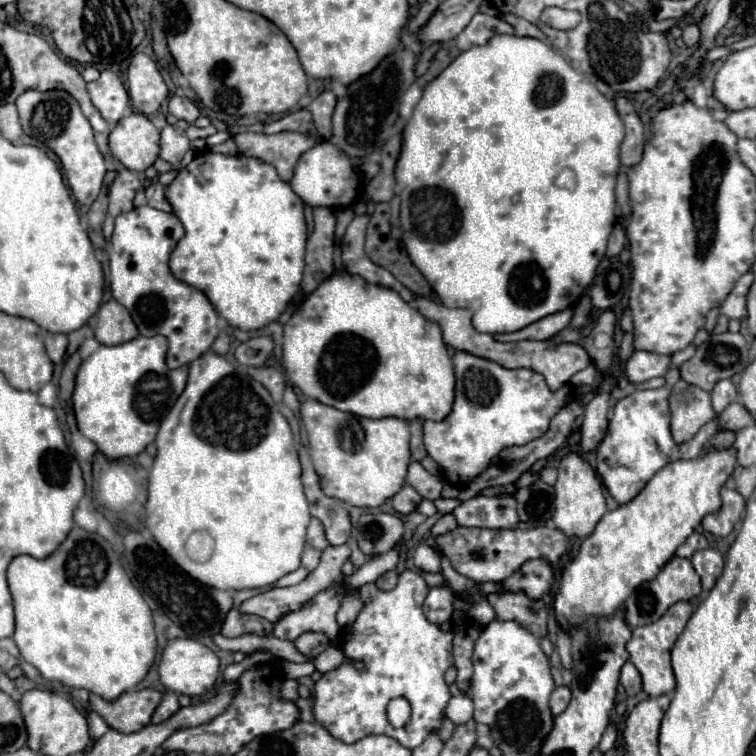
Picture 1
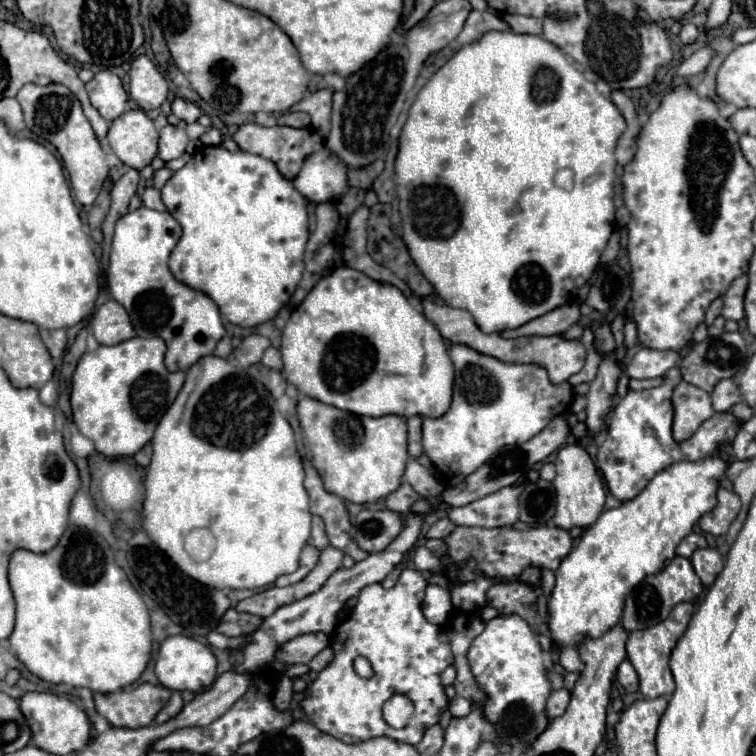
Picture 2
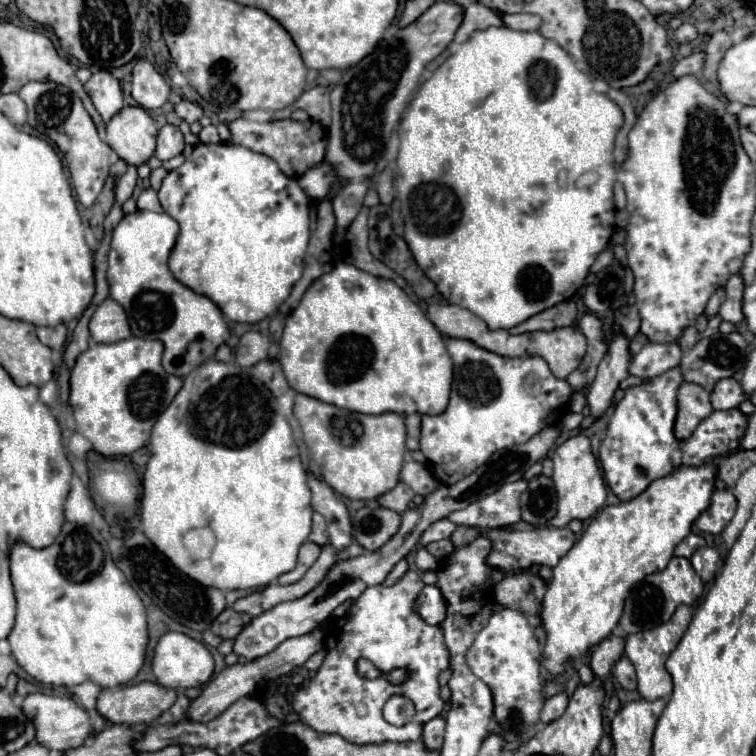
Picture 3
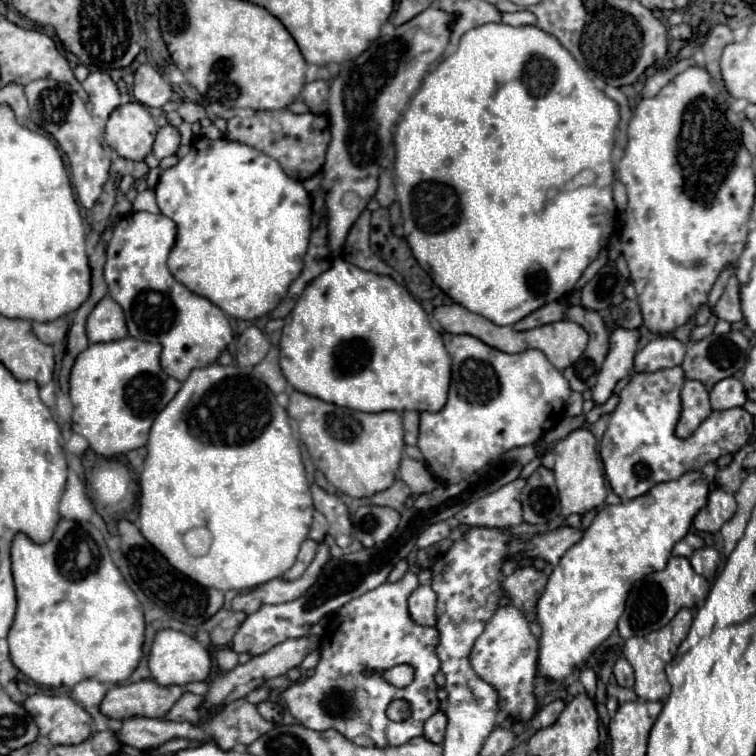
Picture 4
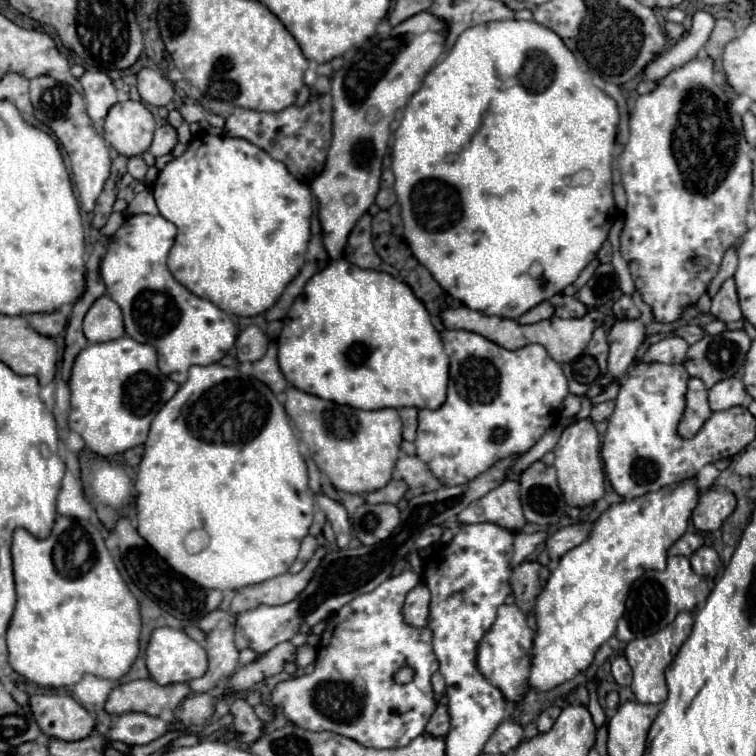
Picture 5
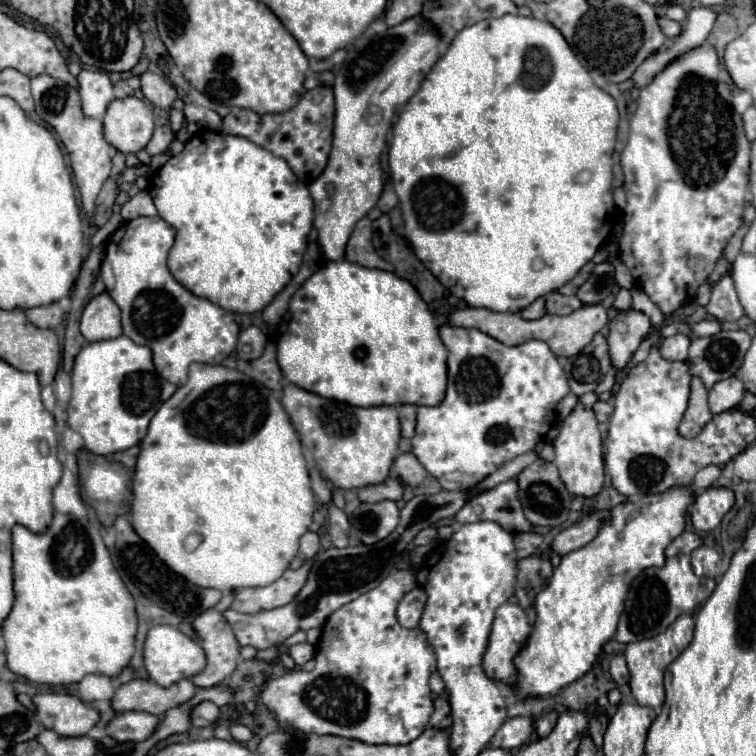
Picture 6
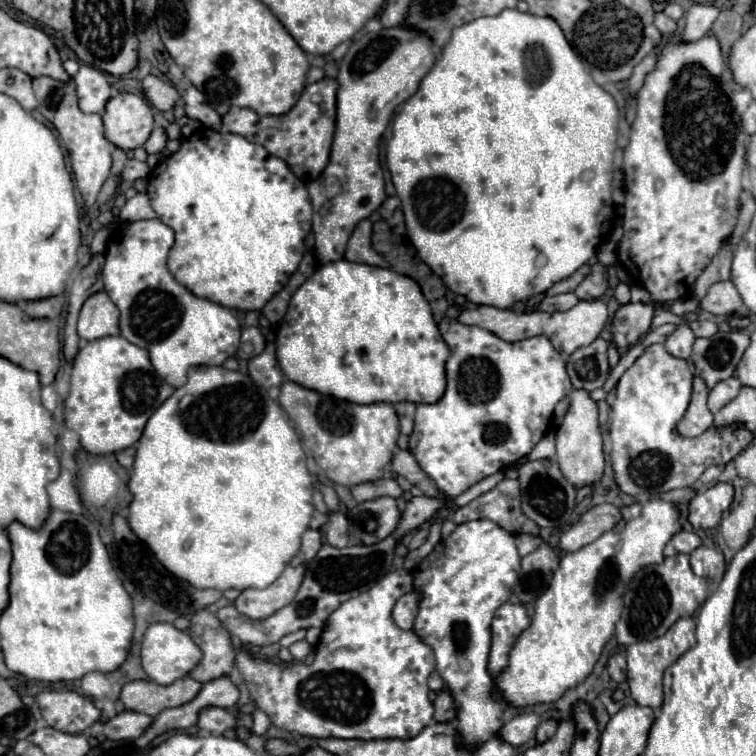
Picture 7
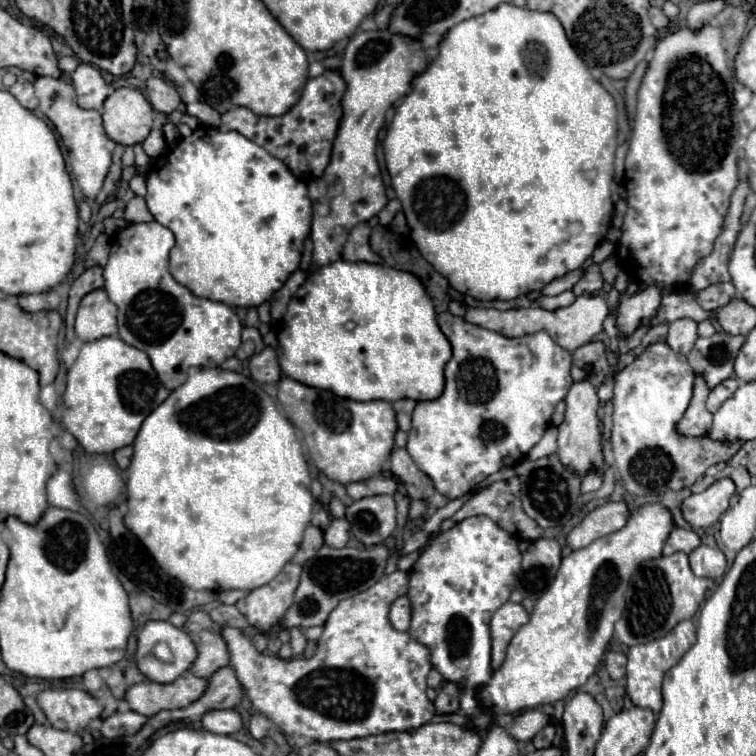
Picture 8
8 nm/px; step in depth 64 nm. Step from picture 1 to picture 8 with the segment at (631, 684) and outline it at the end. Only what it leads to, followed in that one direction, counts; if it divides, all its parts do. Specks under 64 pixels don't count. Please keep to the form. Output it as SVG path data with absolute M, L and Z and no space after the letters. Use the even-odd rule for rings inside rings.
M608 652L604 658L604 666L606 666L610 678L620 680L626 674L626 656L622 652Z

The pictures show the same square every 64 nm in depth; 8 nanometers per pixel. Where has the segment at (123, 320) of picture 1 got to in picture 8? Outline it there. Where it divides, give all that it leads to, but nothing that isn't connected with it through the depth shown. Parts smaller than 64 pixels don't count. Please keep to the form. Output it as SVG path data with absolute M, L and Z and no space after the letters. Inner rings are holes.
M92 290L80 302L76 314L76 336L84 342L98 340L102 336L116 336L116 306L108 300L108 294L100 290Z

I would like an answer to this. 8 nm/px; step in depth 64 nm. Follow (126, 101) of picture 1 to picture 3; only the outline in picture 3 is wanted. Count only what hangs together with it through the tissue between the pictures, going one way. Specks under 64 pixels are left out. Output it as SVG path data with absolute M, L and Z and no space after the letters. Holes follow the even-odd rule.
M106 70L94 72L92 78L84 84L84 90L92 98L92 104L104 122L110 122L110 118L124 108L120 82Z

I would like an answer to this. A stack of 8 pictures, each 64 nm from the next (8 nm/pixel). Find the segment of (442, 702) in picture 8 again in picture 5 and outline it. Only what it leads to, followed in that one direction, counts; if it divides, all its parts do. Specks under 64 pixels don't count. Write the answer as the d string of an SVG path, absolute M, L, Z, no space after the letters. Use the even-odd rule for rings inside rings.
M438 704L436 712L430 716L428 724L426 724L426 732L436 736L436 738L444 738L450 730L450 716L448 716L448 710L444 704Z

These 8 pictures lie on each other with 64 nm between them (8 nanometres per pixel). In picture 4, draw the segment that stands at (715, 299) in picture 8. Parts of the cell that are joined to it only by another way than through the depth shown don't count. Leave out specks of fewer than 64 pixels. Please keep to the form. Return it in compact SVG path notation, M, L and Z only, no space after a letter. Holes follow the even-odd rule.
M734 274L730 276L722 298L718 300L718 304L714 308L714 314L720 320L726 320L730 324L742 320L742 310L740 310L740 282L736 280Z

